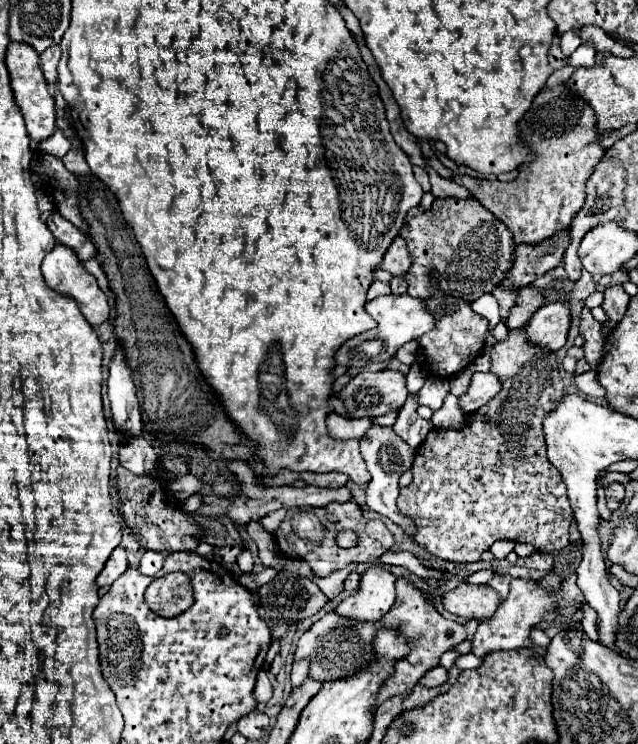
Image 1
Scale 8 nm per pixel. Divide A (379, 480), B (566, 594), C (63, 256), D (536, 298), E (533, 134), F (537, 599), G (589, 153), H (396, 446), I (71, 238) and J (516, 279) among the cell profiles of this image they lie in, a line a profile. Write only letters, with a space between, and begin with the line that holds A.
A H
B F
C
D
E G
I
J

